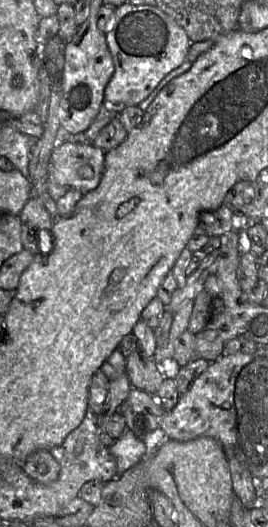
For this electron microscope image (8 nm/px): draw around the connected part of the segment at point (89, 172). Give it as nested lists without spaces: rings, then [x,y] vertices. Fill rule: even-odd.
[[[86,142],[59,143],[51,153],[48,179],[84,193],[94,190],[104,171],[105,154]]]

